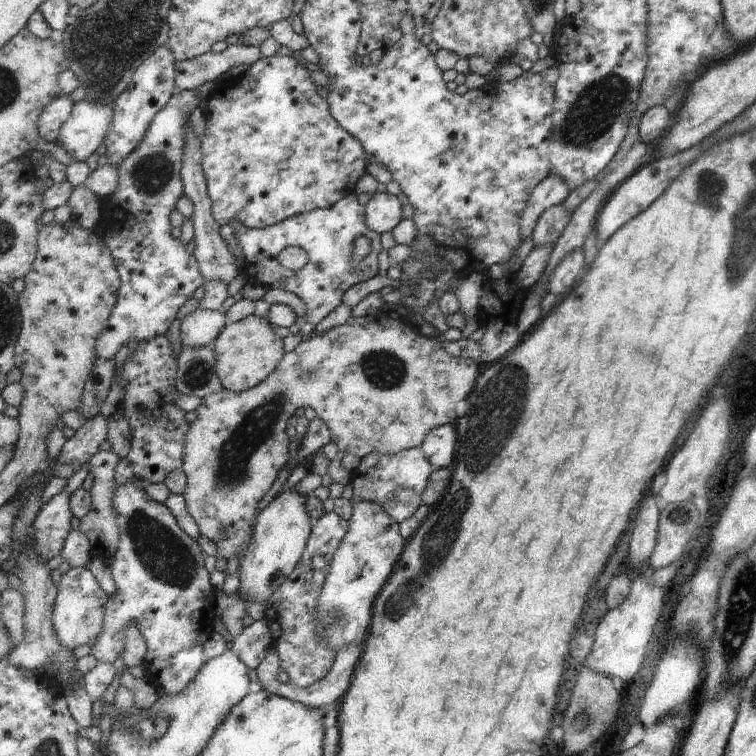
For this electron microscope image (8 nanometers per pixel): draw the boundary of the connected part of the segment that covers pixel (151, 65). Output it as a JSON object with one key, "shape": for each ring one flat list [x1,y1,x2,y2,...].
{"shape":[[167,45,161,46,153,56,149,56,141,64,136,75,133,76,131,86,120,94,120,98,114,104,113,124,111,124,109,136,105,138,104,142,108,162,113,166,121,166,125,162,125,158,129,158,139,148,139,144,145,140,145,136,149,132,151,122,169,104,169,100,176,93,176,62,175,54,167,48]]}

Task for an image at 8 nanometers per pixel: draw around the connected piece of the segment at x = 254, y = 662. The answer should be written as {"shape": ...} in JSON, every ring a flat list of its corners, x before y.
{"shape":[[260,620,245,627,243,632,232,638,230,643,233,652,238,653,241,660,255,671,265,660,271,642,273,642,273,636,266,620]]}

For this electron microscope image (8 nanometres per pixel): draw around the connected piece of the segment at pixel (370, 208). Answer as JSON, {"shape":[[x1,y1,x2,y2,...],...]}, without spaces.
{"shape":[[389,192,375,193,365,205,366,223,378,233,391,232,403,220,401,199]]}

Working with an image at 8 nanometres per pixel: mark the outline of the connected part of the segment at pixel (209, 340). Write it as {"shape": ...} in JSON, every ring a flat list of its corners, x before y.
{"shape":[[197,308,182,320,181,345,191,348,211,347,227,325,225,314]]}

